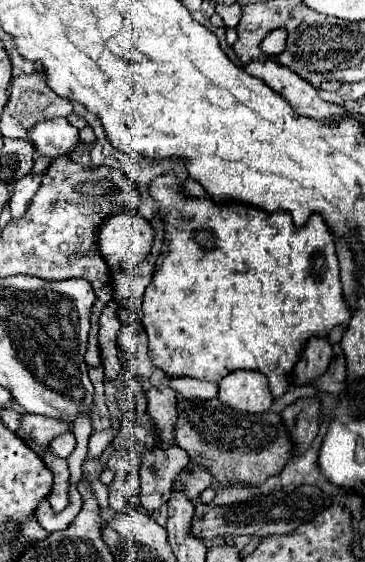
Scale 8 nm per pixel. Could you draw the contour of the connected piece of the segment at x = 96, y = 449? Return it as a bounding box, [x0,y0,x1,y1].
[87,427,119,459]

